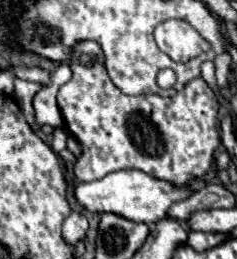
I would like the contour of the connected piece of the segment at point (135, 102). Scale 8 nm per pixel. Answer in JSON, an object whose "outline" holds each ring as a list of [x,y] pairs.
{"outline":[[[75,59],[69,63],[69,67],[73,71],[73,77],[59,87],[57,103],[65,127],[83,145],[83,155],[75,163],[75,177],[79,181],[97,181],[119,169],[139,169],[169,183],[187,183],[189,179],[201,177],[205,171],[209,171],[213,165],[213,153],[221,143],[217,133],[219,101],[203,77],[191,79],[175,97],[159,97],[153,93],[131,97],[113,85],[105,67],[99,63],[93,67],[83,67]]]}

